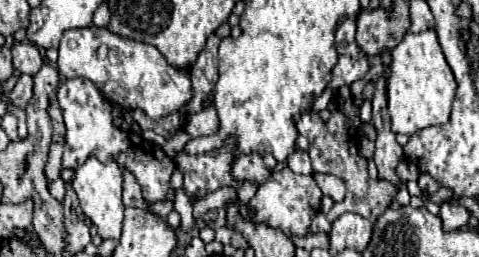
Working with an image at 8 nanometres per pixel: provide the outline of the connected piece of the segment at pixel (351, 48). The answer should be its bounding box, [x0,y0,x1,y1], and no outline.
[314,19,370,111]

